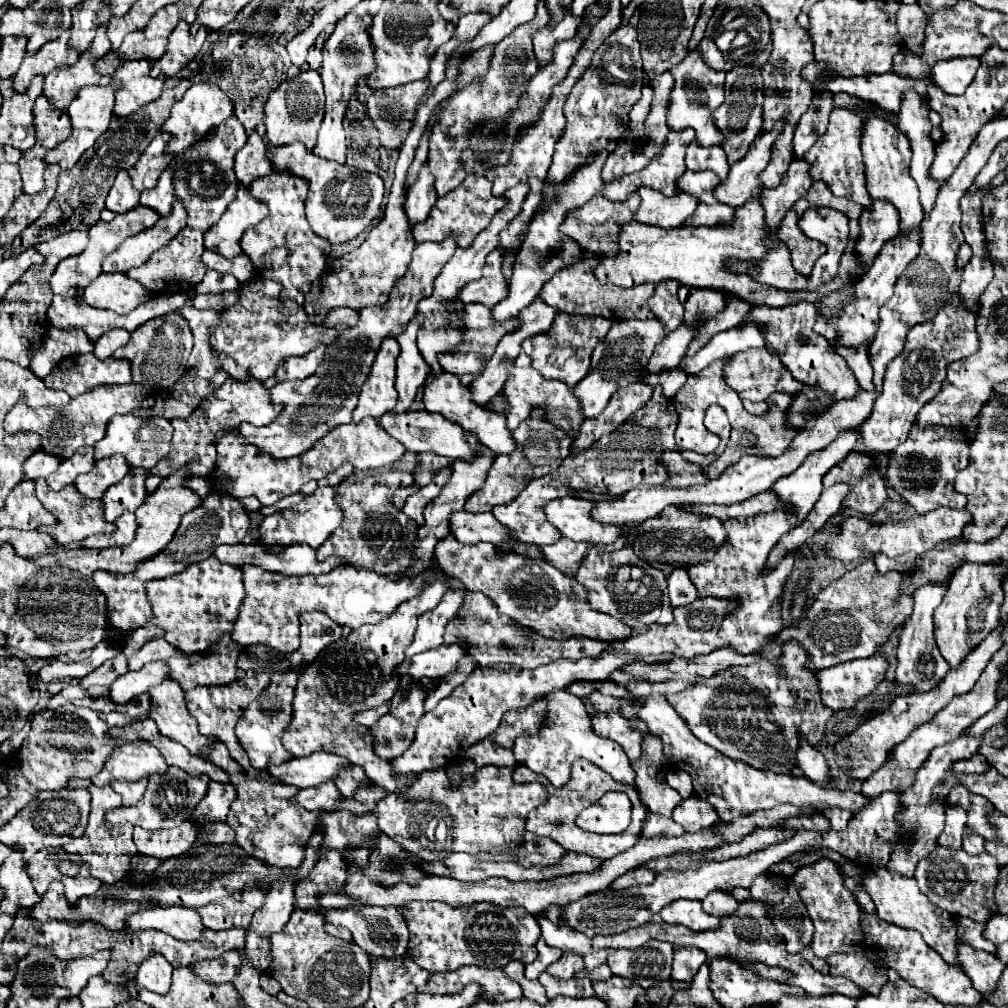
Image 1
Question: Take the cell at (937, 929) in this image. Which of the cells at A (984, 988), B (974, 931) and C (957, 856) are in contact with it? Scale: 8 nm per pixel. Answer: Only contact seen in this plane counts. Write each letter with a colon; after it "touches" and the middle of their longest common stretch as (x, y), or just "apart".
A: touches (959, 957)
B: touches (956, 930)
C: touches (932, 902)

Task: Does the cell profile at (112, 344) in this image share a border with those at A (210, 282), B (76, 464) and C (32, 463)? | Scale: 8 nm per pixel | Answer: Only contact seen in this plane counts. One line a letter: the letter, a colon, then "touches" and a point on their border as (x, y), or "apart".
A: apart
B: apart
C: apart

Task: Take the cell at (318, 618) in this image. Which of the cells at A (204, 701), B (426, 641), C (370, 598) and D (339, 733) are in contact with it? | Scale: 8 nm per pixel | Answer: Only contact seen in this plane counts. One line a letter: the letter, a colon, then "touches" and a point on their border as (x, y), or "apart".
A: apart
B: apart
C: touches (313, 610)
D: touches (311, 662)

